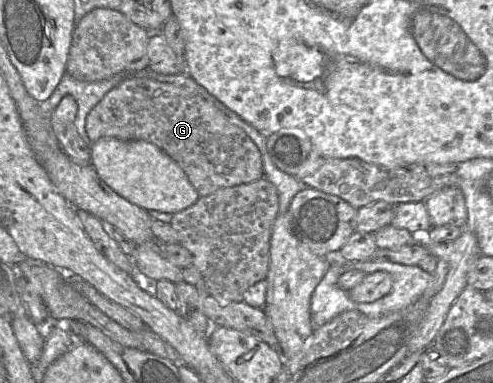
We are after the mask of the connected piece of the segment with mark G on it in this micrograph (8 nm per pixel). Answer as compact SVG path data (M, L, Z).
M128 76L107 92L88 114L86 132L92 143L112 137L157 145L183 169L200 197L264 176L262 155L256 144L243 129L230 123L214 102L149 78Z

